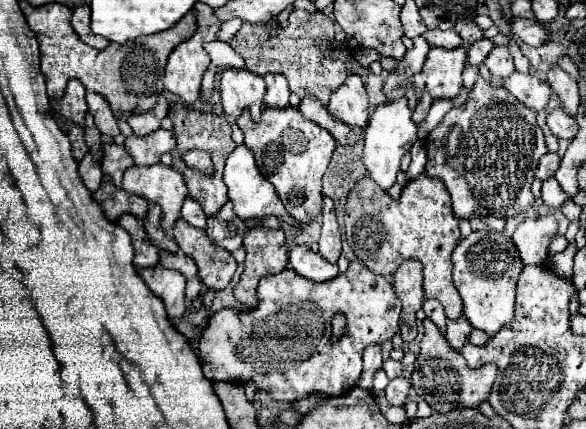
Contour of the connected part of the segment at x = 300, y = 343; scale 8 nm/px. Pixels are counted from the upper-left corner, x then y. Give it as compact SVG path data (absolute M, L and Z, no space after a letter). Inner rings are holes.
M351 262L345 274L339 274L335 280L323 284L305 280L293 270L283 270L275 276L267 276L261 280L259 306L255 310L223 308L211 316L209 324L199 336L199 360L207 380L231 384L245 384L251 380L259 390L269 392L279 402L293 404L295 400L309 396L311 392L341 396L349 392L361 376L363 350L369 344L383 344L399 332L399 314L401 304L395 298L393 284L389 282L389 278L371 274L361 262ZM337 312L345 314L347 324L341 338L331 342L331 320Z

